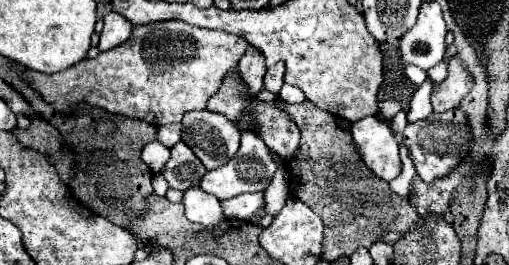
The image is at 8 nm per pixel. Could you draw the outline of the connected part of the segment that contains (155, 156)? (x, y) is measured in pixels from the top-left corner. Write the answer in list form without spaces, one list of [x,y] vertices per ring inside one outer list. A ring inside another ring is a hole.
[[[154,140],[154,142],[150,142],[150,144],[144,146],[142,158],[144,158],[144,164],[148,164],[148,168],[154,174],[158,174],[164,168],[166,160],[170,158],[170,148],[164,146],[160,140]]]

